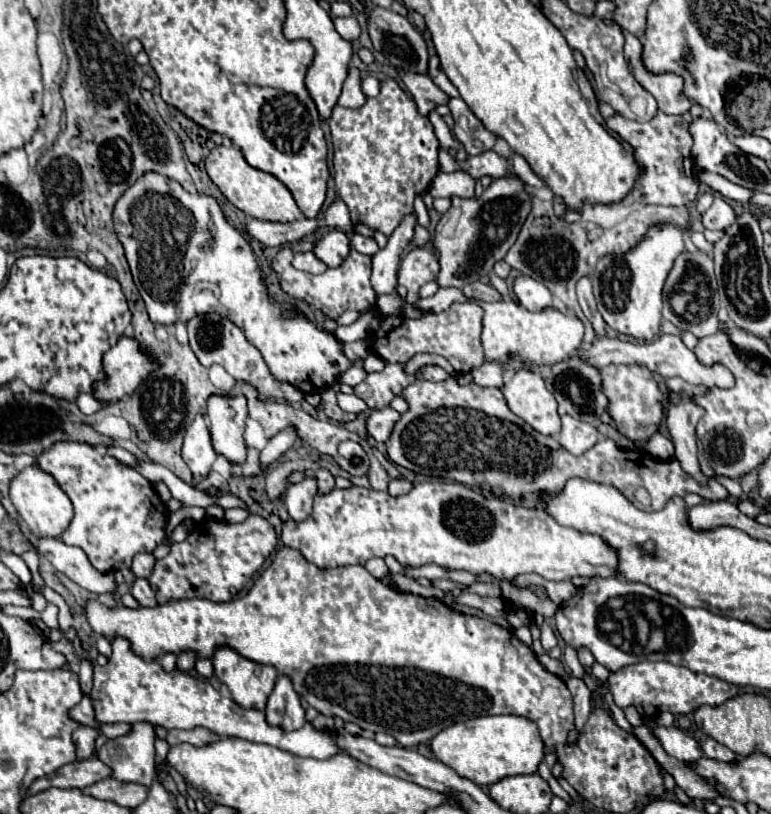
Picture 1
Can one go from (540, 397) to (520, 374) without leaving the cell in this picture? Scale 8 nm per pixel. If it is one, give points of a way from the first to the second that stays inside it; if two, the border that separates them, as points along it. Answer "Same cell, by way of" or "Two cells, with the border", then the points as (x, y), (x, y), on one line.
Same cell, by way of (540, 391)

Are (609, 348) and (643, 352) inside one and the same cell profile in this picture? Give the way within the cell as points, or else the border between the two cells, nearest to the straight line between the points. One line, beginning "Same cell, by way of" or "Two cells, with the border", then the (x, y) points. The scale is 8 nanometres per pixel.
Same cell, by way of (623, 348)

